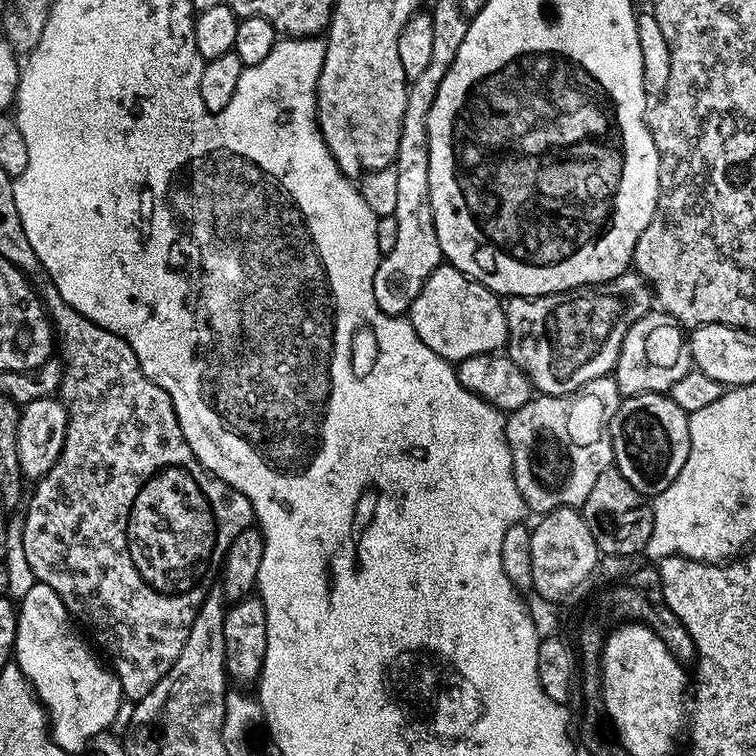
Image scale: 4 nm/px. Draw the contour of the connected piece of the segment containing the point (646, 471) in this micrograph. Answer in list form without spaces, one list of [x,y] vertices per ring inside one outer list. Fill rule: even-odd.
[[[647,392],[637,396],[625,396],[621,399],[618,410],[612,416],[612,458],[614,467],[620,471],[622,478],[634,486],[645,498],[655,498],[659,492],[666,490],[678,470],[686,466],[686,454],[690,454],[690,426],[688,413],[672,400],[671,395],[662,392]]]

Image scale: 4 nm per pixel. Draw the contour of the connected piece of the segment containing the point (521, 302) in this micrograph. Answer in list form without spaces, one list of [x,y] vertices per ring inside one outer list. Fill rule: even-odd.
[[[635,270],[621,271],[620,277],[616,280],[609,280],[607,284],[599,286],[589,286],[587,288],[574,288],[571,292],[551,292],[549,296],[514,296],[504,304],[504,313],[508,323],[508,343],[506,345],[506,355],[516,363],[521,370],[530,378],[533,389],[537,393],[545,396],[565,396],[568,392],[576,392],[583,384],[590,382],[599,376],[607,376],[613,371],[618,362],[620,347],[624,341],[624,335],[628,332],[628,326],[638,318],[642,318],[647,312],[653,311],[654,293],[648,287],[647,281],[640,277]]]

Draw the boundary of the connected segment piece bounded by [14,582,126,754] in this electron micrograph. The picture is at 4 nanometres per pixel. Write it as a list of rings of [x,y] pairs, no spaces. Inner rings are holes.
[[[32,582],[32,585],[25,590],[20,604],[18,600],[14,662],[19,665],[25,678],[32,683],[36,697],[47,711],[53,742],[70,754],[83,753],[95,736],[109,731],[115,715],[118,714],[120,704],[125,703],[126,700],[116,673],[99,655],[96,657],[92,653],[93,645],[87,639],[84,641],[76,633],[75,627],[77,628],[77,625],[74,623],[72,613],[64,605],[62,598],[58,598],[58,594],[50,590],[50,586]]]

